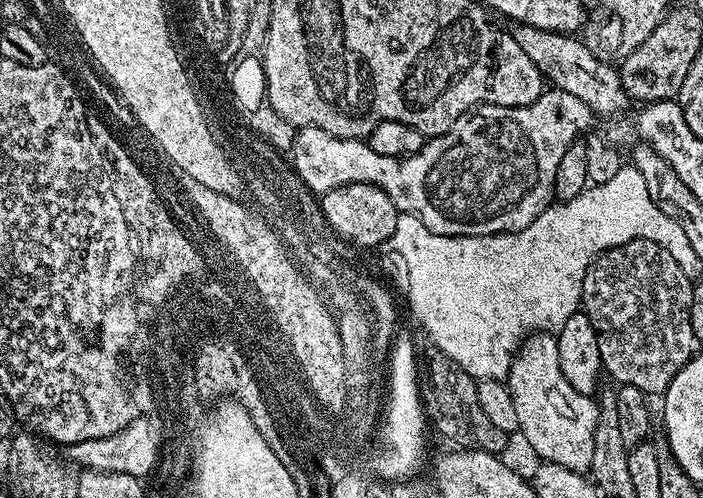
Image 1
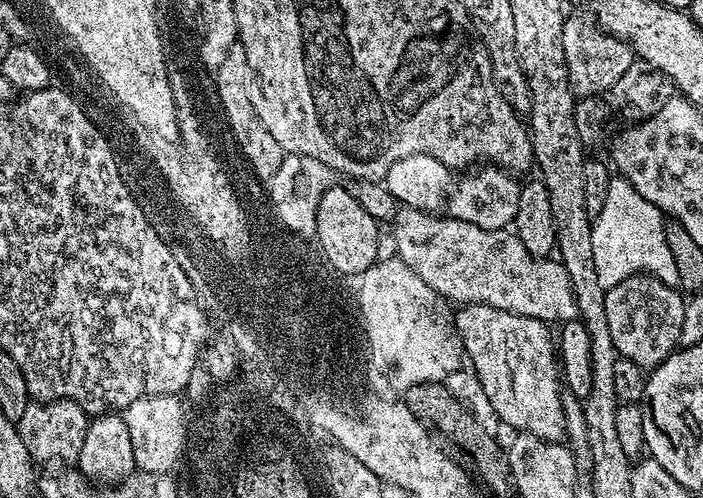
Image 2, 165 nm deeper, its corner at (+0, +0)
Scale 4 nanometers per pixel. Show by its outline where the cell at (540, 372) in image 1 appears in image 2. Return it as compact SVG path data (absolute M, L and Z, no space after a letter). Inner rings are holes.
M465 303L459 310L456 320L454 316L454 328L460 337L463 355L472 371L478 374L478 382L482 382L482 390L486 390L486 398L490 398L490 406L494 406L494 414L498 414L501 425L508 427L509 424L517 433L529 432L543 440L563 441L566 418L562 377L558 367L558 348L553 333L552 336L548 333L549 325L486 304Z

